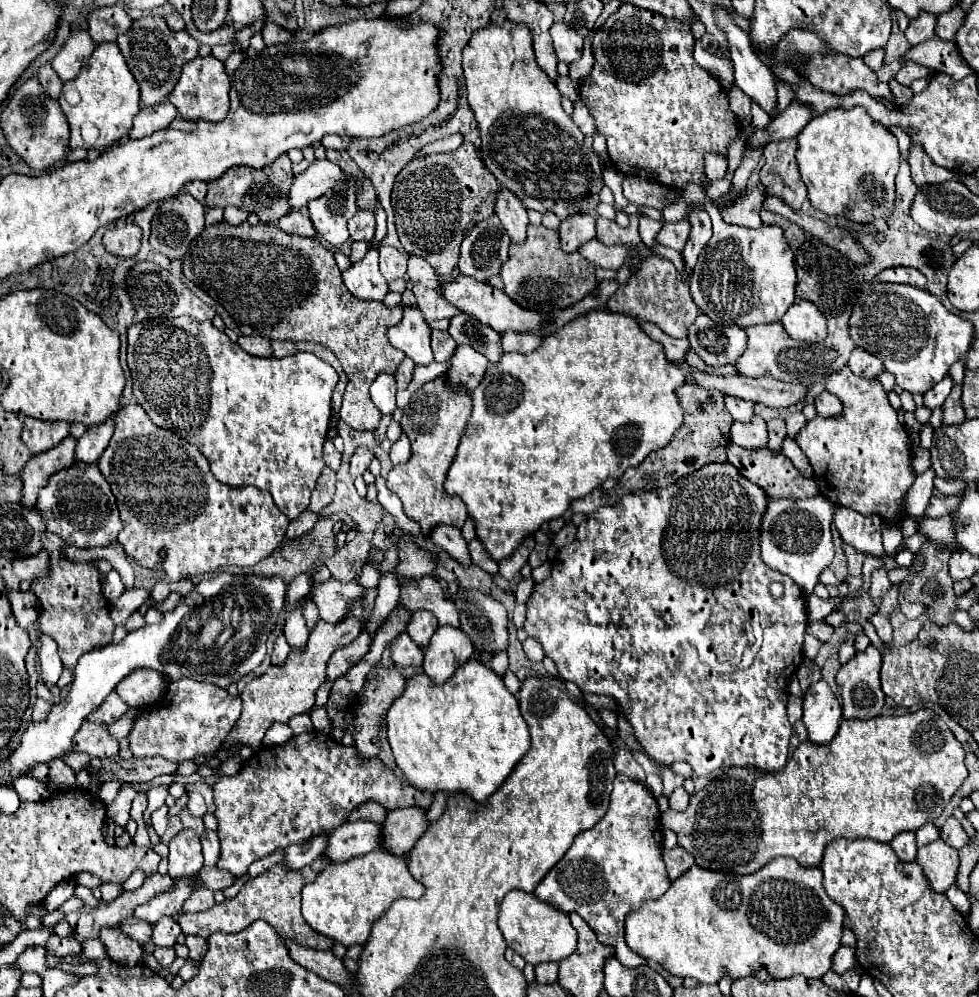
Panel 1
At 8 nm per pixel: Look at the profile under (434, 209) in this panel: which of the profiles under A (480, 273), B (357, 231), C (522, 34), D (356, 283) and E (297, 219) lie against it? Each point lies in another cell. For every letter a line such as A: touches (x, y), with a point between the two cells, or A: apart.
A: touches (467, 232)
B: apart
C: touches (487, 169)
D: apart
E: apart

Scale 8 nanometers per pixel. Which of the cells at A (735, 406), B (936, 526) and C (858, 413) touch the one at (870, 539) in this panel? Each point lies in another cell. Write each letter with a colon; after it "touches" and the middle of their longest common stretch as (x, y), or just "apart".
A: apart
B: apart
C: touches (859, 511)

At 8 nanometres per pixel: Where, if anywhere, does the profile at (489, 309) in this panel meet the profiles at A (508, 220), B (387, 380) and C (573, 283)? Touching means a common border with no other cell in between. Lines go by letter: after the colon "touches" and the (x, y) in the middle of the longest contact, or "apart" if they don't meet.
A: apart
B: apart
C: touches (519, 303)

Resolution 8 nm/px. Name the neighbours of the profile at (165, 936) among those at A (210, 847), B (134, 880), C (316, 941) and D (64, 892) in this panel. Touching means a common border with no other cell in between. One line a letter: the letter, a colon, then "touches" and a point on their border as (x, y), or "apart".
A: apart
B: apart
C: touches (178, 924)
D: apart

